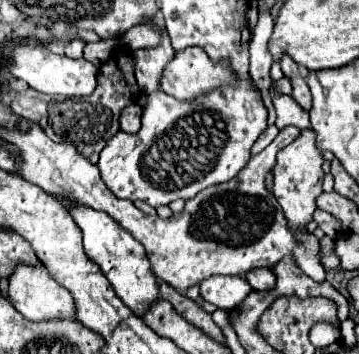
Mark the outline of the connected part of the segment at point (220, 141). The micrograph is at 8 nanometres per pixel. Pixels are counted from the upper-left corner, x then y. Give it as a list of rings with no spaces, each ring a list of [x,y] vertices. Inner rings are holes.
[[[249,85],[213,89],[197,101],[177,101],[163,91],[151,93],[143,107],[143,121],[137,133],[117,133],[101,151],[99,169],[105,185],[121,199],[145,201],[151,207],[169,205],[175,199],[191,199],[199,191],[231,181],[249,161],[255,139],[267,127],[267,109],[263,101],[249,89]]]

